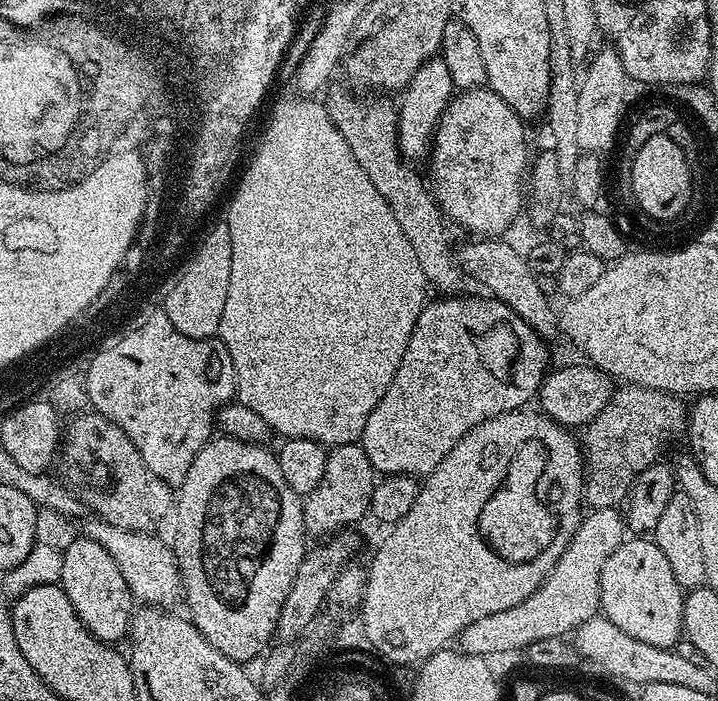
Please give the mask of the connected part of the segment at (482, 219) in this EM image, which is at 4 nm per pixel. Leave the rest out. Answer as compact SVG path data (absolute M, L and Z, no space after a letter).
M487 86L472 88L468 91L461 91L459 94L453 95L452 99L448 102L448 107L444 109L444 113L440 116L440 122L436 125L436 135L433 139L430 149L430 161L432 160L432 180L434 185L434 195L436 203L443 215L447 217L449 221L452 220L456 224L461 224L468 232L477 232L475 234L480 238L496 238L512 224L512 219L516 215L521 215L522 212L522 192L520 196L520 179L525 179L526 176L526 161L529 159L528 148L524 145L524 124L525 121L521 117L516 115L516 111L509 106L509 104L498 95L498 93L492 91Z

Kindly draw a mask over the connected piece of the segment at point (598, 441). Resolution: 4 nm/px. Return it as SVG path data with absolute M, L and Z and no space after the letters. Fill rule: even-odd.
M625 383L612 393L610 402L583 429L584 458L583 499L589 509L616 508L627 497L628 489L638 474L657 463L664 447L685 431L689 409L679 395L645 388L643 384Z

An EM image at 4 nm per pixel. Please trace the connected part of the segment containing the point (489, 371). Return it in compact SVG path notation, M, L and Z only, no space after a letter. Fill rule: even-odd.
M448 294L443 298L436 298L440 300L429 299L425 303L424 309L418 314L418 322L414 326L414 334L410 334L410 342L406 346L406 354L402 354L402 366L398 366L398 374L394 374L394 382L390 382L386 394L382 394L382 402L378 402L378 406L374 406L374 410L370 410L370 414L366 418L362 446L366 450L366 458L370 458L370 462L377 473L394 476L415 476L417 478L427 477L429 472L433 472L440 465L442 458L446 458L446 454L450 454L450 450L454 450L454 446L458 446L458 442L465 434L470 430L474 430L474 426L478 426L495 416L523 409L527 405L524 403L531 396L533 399L539 393L540 385L543 384L546 375L546 367L544 368L543 362L532 360L527 364L524 360L516 360L519 358L524 344L537 343L536 331L529 328L528 323L522 318L518 318L518 314L514 314L514 310L510 310L510 306L506 306L502 301L495 298L483 300L480 296L468 295Z

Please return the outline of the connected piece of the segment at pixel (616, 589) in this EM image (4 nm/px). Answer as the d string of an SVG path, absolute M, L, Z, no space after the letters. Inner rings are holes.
M628 538L610 554L606 566L602 566L600 579L600 606L603 615L618 630L630 634L630 638L638 638L638 642L646 642L655 648L672 648L676 639L681 639L684 623L682 622L682 606L685 593L678 586L674 574L670 571L670 562L666 562L666 554L648 538Z

